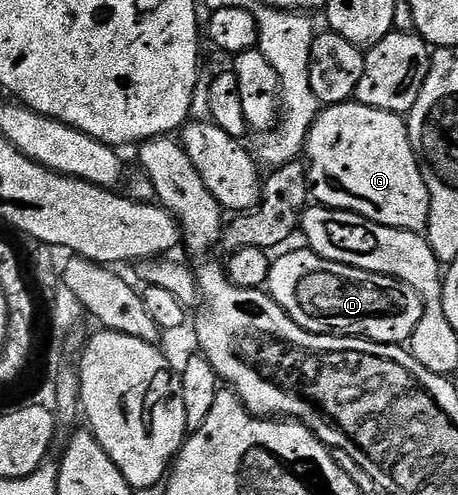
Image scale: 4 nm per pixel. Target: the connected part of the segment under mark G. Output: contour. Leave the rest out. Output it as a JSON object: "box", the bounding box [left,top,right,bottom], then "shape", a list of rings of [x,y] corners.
{"box":[304,100,430,231],"shape":[[[357,100],[342,102],[339,106],[327,106],[318,115],[318,119],[312,124],[310,135],[306,138],[306,149],[304,151],[305,161],[308,163],[309,189],[312,191],[312,198],[319,206],[328,206],[332,210],[350,210],[353,214],[364,216],[381,226],[388,228],[400,228],[401,230],[425,231],[426,225],[430,223],[430,189],[426,186],[426,181],[422,175],[423,167],[420,159],[415,154],[410,143],[410,132],[408,122],[401,114],[384,112],[376,108],[362,106]]]}

